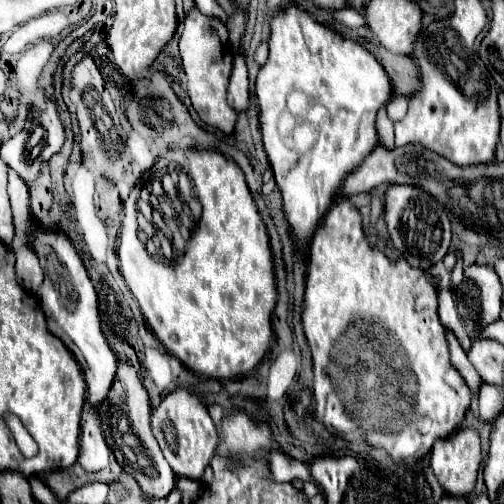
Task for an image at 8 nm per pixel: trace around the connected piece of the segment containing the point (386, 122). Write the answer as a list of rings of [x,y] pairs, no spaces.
[[[381,108],[379,114],[377,114],[377,122],[375,122],[375,128],[377,128],[377,136],[379,136],[379,144],[387,150],[395,148],[393,144],[393,120],[387,116],[387,112]]]

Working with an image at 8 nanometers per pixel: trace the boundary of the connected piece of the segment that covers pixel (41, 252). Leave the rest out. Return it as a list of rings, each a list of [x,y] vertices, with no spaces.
[[[37,230],[33,238],[33,250],[39,256],[43,268],[43,284],[39,288],[39,300],[45,310],[49,330],[55,336],[59,336],[77,358],[87,382],[87,402],[93,408],[97,408],[107,398],[117,372],[117,356],[113,354],[101,332],[97,292],[89,280],[89,274],[79,254],[75,252],[67,236]]]

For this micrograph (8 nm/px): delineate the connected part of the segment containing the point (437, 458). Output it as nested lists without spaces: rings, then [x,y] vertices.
[[[463,428],[463,430],[453,432],[447,438],[437,440],[431,450],[431,468],[439,484],[443,486],[443,490],[451,496],[469,496],[473,492],[481,460],[483,460],[483,454],[481,454],[481,444],[479,444],[479,434],[473,428]]]

